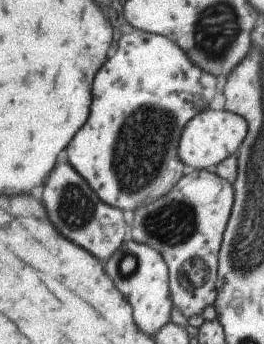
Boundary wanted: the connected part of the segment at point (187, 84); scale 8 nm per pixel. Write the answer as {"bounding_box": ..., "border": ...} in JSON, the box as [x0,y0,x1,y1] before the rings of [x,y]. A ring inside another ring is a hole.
{"bounding_box":[68,29,217,211],"border":[[[133,29],[130,35],[124,35],[118,41],[114,55],[110,55],[102,69],[96,73],[92,85],[90,117],[68,145],[68,163],[108,205],[122,211],[135,211],[139,207],[154,203],[170,193],[174,185],[182,179],[184,163],[178,155],[182,132],[186,123],[197,112],[209,107],[216,94],[216,83],[217,76],[194,65],[184,49],[168,37]],[[142,121],[144,125],[148,125],[148,131],[142,131],[142,141],[138,141],[138,123],[142,125]]]}

